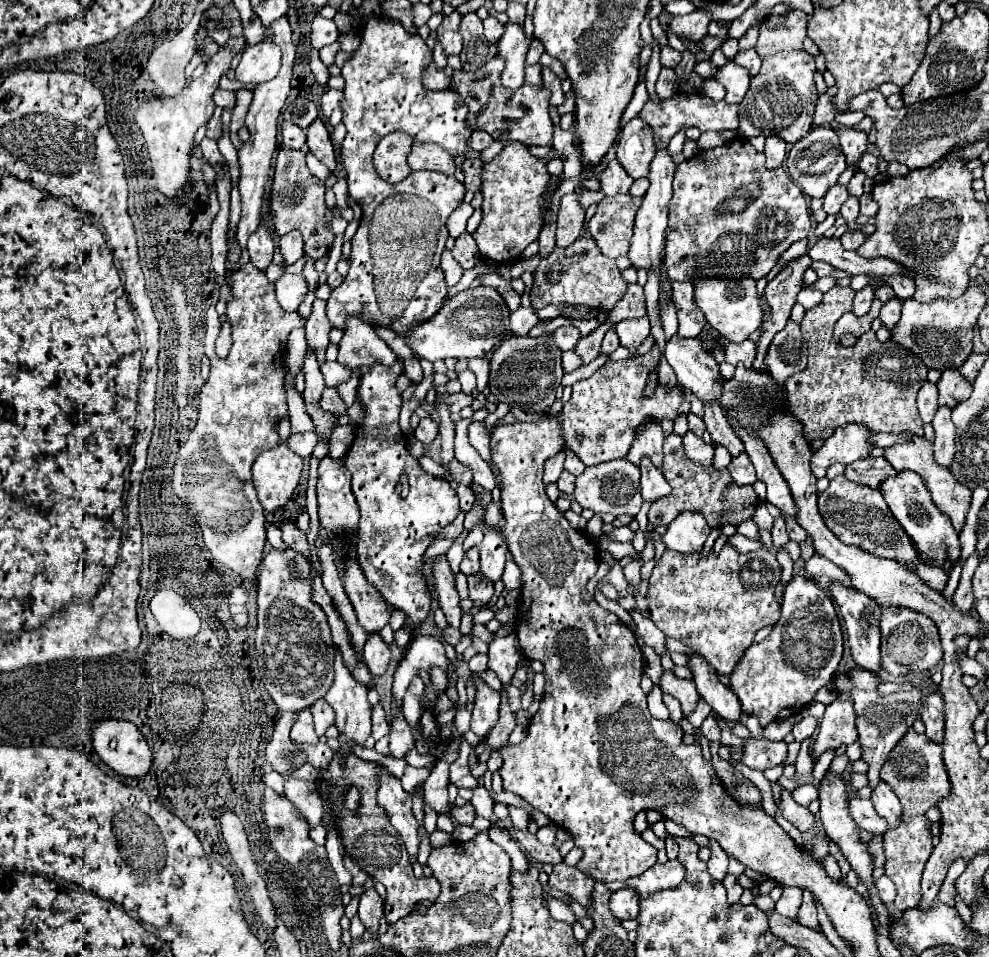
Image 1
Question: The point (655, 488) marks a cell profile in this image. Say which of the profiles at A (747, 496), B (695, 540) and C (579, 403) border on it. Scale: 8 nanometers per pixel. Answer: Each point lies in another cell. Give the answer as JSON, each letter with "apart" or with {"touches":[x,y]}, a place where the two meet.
{"A":{"touches":[667,483]},"B":"apart","C":"apart"}

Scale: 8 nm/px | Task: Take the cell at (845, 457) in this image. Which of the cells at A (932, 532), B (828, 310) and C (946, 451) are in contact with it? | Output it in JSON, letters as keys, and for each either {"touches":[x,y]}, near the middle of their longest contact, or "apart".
{"A":"apart","B":{"touches":[852,422]},"C":"apart"}

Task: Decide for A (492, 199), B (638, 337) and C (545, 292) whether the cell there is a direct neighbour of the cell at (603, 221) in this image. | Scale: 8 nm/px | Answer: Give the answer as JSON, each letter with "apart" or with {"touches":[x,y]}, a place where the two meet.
{"A":"apart","B":"apart","C":{"touches":[601,250]}}

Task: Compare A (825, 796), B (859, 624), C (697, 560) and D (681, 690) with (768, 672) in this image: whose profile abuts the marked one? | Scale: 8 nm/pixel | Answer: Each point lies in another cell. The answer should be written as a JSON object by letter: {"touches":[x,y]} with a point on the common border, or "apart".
{"A":"apart","B":{"touches":[832,602]},"C":{"touches":[739,659]},"D":"apart"}

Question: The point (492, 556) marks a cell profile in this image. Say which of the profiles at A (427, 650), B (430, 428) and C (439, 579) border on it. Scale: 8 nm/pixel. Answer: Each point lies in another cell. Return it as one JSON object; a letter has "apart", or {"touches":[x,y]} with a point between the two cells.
{"A":"apart","B":"apart","C":"apart"}

